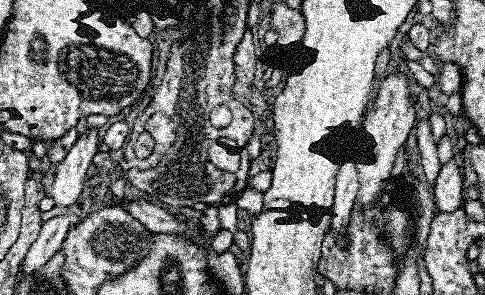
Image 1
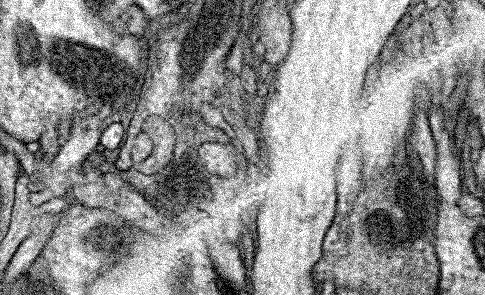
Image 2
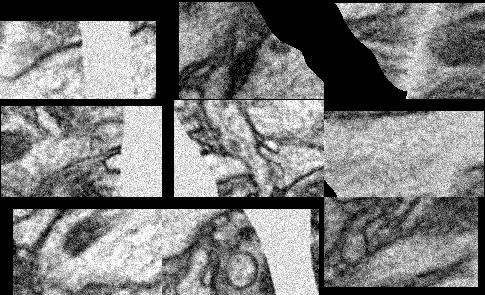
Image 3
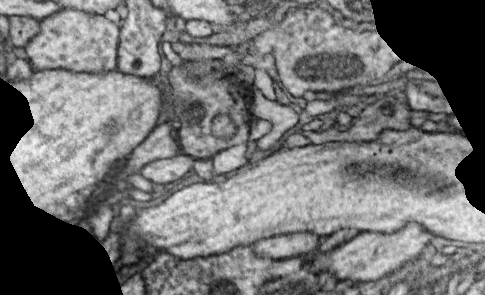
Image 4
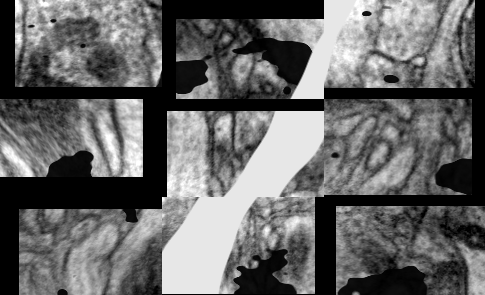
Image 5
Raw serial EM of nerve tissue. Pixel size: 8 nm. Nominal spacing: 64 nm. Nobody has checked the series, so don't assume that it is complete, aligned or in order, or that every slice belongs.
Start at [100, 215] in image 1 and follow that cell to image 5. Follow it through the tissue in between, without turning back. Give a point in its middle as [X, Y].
[407, 19]

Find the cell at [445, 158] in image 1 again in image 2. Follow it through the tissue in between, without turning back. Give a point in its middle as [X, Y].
[444, 142]

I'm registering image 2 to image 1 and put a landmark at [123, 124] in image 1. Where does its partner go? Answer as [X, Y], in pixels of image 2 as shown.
[118, 125]

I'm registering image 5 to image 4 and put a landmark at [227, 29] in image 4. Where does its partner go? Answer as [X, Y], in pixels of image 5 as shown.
[365, 180]

